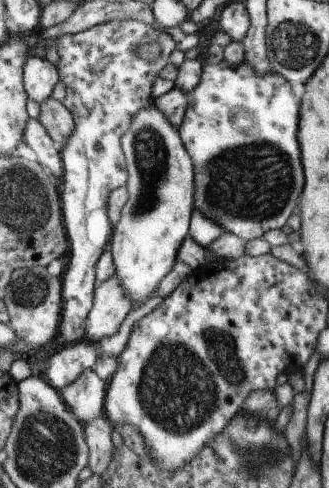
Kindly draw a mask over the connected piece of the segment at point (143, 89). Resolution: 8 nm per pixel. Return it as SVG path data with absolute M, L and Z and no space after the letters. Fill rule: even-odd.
M116 19L85 31L61 36L58 40L60 60L57 64L66 86L63 103L72 112L75 127L71 139L62 148L63 170L61 195L69 236L69 262L63 271L63 323L57 340L60 344L80 342L87 336L87 320L95 303L97 264L111 244L115 226L109 216L111 194L129 181L123 136L132 120L152 103L152 86L160 70L171 63L176 42L169 34L158 32L144 21ZM159 42L161 57L157 61L141 59L135 50L146 43Z

